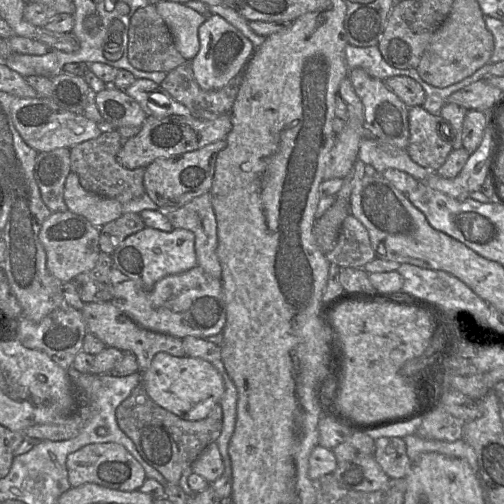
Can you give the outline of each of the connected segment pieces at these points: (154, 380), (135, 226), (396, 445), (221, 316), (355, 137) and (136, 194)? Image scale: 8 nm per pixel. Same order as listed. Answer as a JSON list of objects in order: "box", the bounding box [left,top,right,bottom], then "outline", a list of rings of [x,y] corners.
[{"box":[141,352,225,421],"outline":[[[165,352],[157,353],[149,368],[141,371],[141,382],[156,404],[187,421],[206,418],[225,390],[222,376],[211,362],[190,356],[175,357]]]},{"box":[99,213,146,255],"outline":[[[123,213],[119,218],[100,227],[99,248],[111,255],[122,241],[146,226],[139,213]]]},{"box":[374,437,413,479],"outline":[[[398,437],[376,439],[374,458],[390,479],[406,478],[413,465],[404,439]]]},{"box":[111,265,226,339],"outline":[[[198,265],[186,272],[164,277],[149,291],[144,290],[137,282],[131,279],[125,280],[113,286],[111,302],[140,327],[180,339],[187,336],[206,339],[222,333],[226,324],[226,310],[221,279],[211,277]]]},{"box":[324,77,366,180],"outline":[[[349,77],[340,83],[338,94],[347,105],[348,121],[344,129],[336,135],[324,180],[343,179],[348,174],[358,159],[360,142],[366,135],[364,107]]]},{"box":[70,129,145,204],"outline":[[[115,129],[70,148],[71,171],[78,176],[79,182],[84,189],[101,196],[116,199],[122,204],[139,198],[145,193],[143,182],[145,167],[127,169],[117,161],[118,151],[126,141],[127,139],[123,139]]]}]

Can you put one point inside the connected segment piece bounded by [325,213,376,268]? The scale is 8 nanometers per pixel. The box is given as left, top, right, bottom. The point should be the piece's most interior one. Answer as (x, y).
(353, 249)

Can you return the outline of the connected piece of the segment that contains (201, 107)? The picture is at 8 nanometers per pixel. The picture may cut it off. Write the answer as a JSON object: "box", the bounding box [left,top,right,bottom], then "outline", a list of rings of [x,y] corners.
{"box":[160,62,244,119],"outline":[[[190,62],[167,73],[160,86],[177,102],[186,106],[198,119],[215,119],[229,115],[243,81],[244,68],[223,88],[203,90],[197,83]]]}

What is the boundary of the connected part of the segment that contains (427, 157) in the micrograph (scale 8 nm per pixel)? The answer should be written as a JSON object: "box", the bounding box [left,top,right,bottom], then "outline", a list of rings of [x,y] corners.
{"box":[406,106,452,172],"outline":[[[422,106],[408,110],[409,143],[406,151],[418,165],[436,172],[452,152],[451,131],[442,125],[439,115],[433,115]]]}

